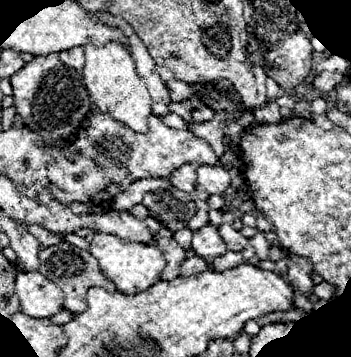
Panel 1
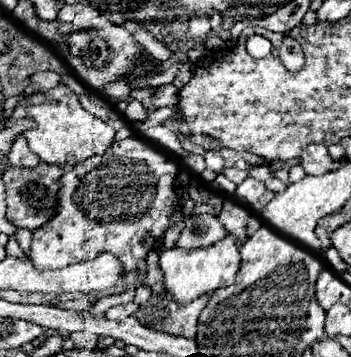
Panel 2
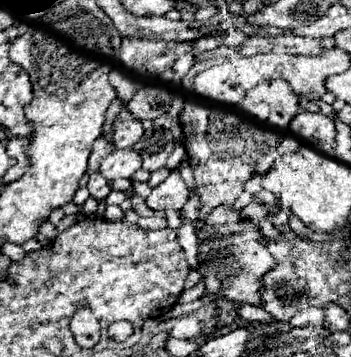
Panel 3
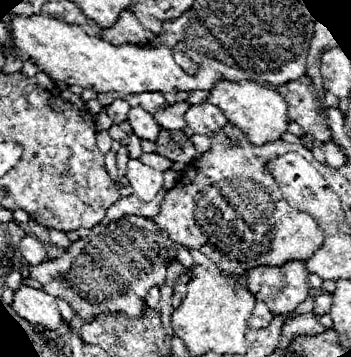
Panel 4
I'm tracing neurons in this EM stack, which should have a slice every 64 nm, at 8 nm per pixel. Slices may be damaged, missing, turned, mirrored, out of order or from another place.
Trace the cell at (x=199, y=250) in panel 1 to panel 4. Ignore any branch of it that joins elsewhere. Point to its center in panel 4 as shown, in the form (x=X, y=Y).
(x=143, y=125)

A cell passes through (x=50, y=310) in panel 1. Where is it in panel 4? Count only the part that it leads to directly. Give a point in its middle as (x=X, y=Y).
(x=336, y=65)

